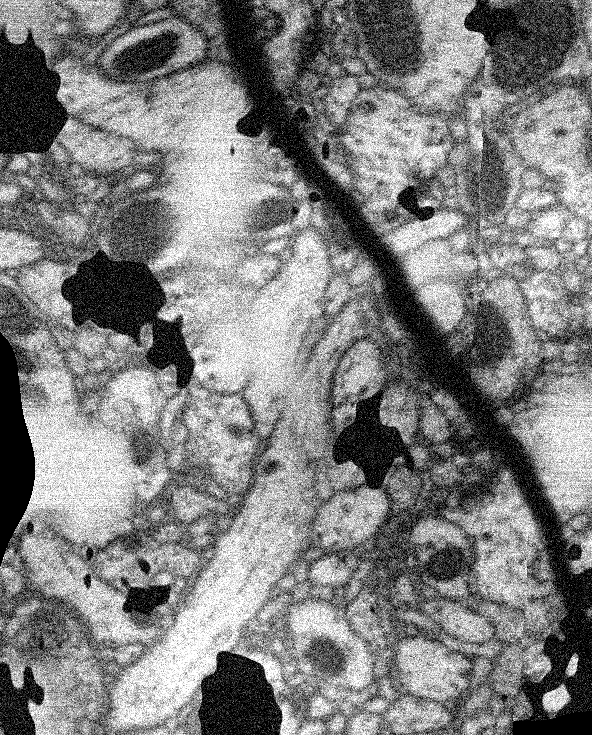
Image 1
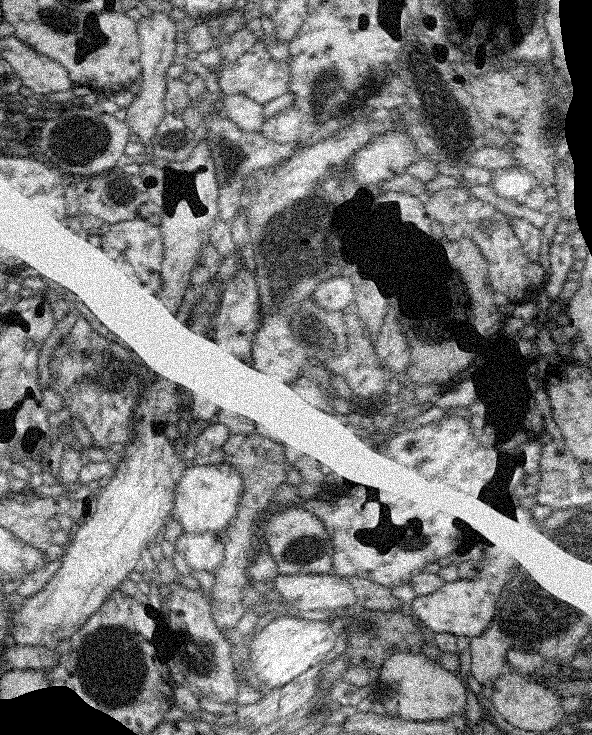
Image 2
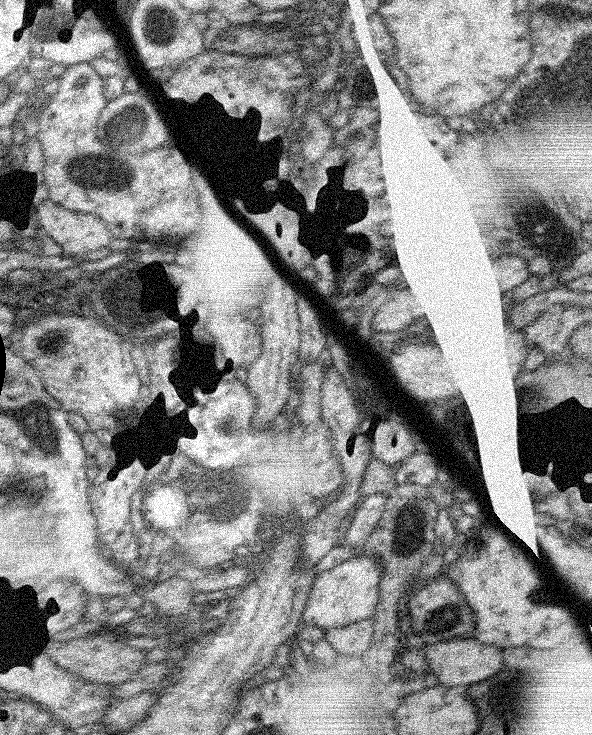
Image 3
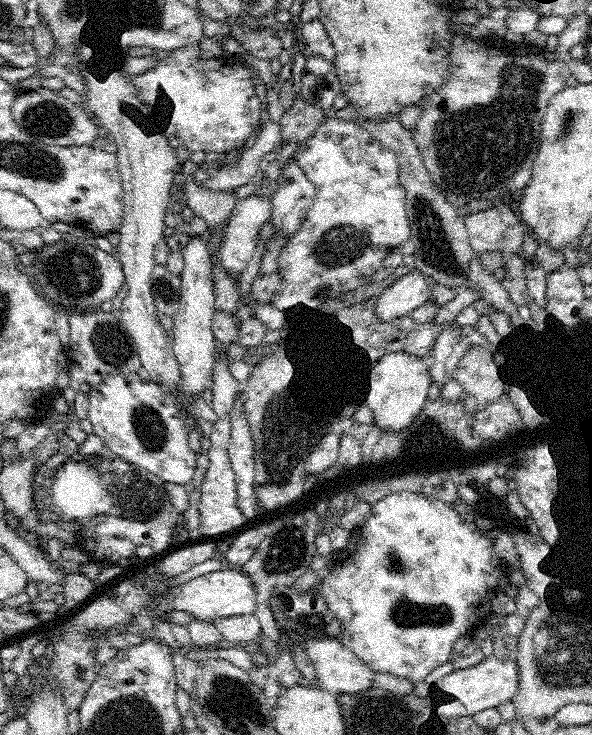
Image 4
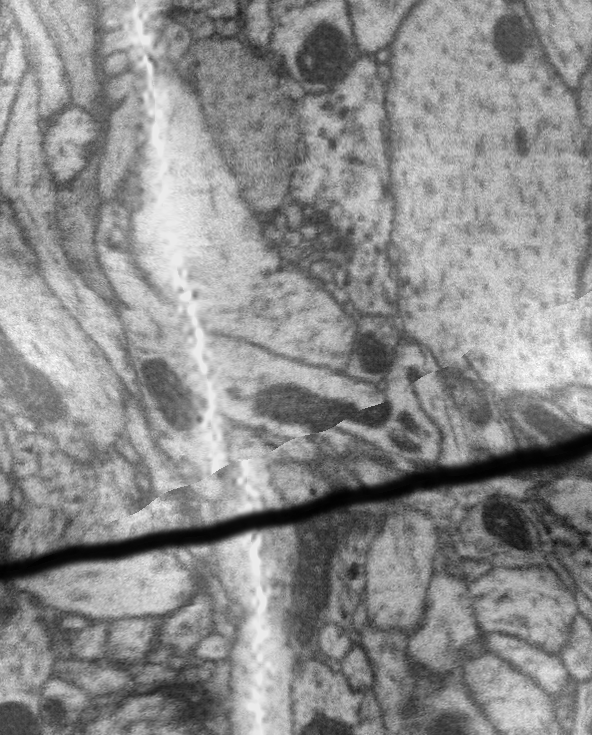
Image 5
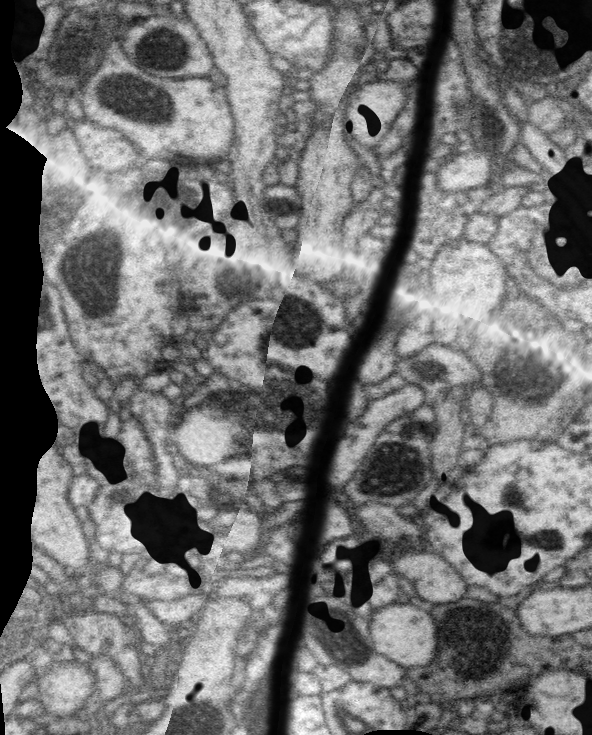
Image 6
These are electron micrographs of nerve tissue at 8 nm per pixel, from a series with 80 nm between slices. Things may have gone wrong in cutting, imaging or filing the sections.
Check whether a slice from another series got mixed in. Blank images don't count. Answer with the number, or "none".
5

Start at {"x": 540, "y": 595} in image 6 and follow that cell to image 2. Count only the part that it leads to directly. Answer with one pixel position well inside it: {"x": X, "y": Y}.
{"x": 467, "y": 608}

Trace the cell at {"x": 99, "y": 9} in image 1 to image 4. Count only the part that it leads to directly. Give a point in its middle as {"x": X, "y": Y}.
{"x": 82, "y": 187}

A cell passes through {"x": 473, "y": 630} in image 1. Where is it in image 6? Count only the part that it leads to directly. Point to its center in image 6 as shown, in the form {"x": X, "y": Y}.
{"x": 436, "y": 582}

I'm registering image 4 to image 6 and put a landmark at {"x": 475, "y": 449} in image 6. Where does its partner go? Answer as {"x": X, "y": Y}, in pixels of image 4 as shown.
{"x": 354, "y": 511}

